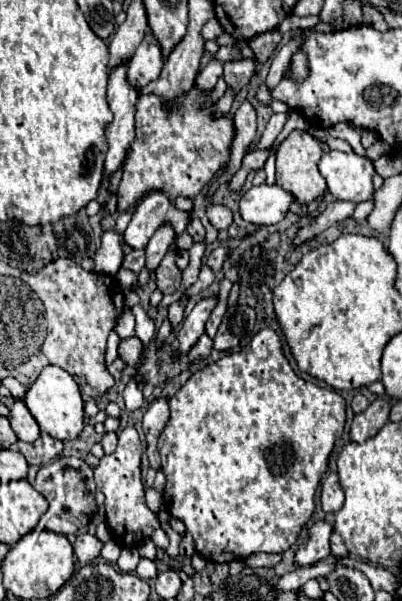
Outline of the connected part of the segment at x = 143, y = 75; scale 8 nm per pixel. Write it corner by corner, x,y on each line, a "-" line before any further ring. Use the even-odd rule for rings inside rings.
148,32
128,62
126,80
132,88
142,88
148,82
156,80
156,76
160,76
162,66
164,66
164,58
160,46
156,44
154,36

